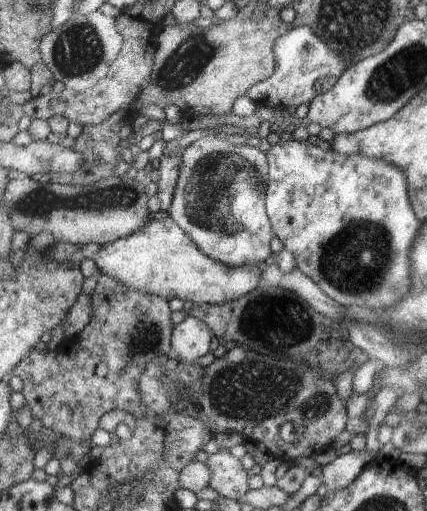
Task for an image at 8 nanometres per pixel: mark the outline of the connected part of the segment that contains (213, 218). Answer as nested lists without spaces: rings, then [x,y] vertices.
[[[209,134],[205,138],[192,143],[184,151],[183,158],[184,164],[181,171],[181,178],[177,185],[175,200],[173,201],[173,205],[167,208],[173,215],[174,221],[178,222],[185,230],[187,230],[204,252],[211,255],[216,261],[224,262],[227,266],[236,266],[237,268],[249,265],[260,266],[261,264],[268,263],[268,261],[272,261],[274,253],[272,252],[272,247],[270,247],[270,241],[274,239],[275,230],[267,208],[267,197],[269,196],[271,178],[271,163],[267,152],[259,149],[256,141],[249,140],[244,146],[237,146],[232,145],[232,143],[229,143],[228,141],[222,141],[222,139],[216,137],[216,135]]]

